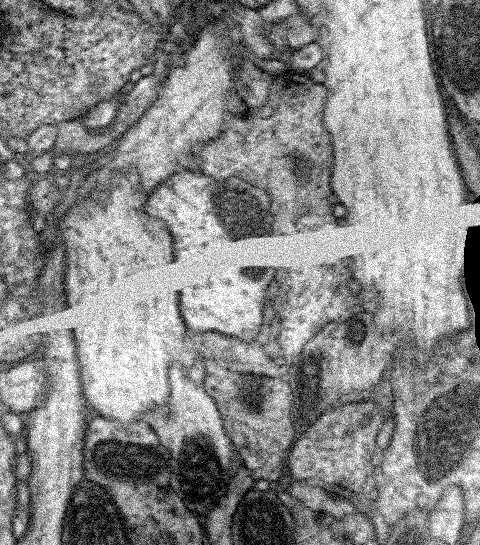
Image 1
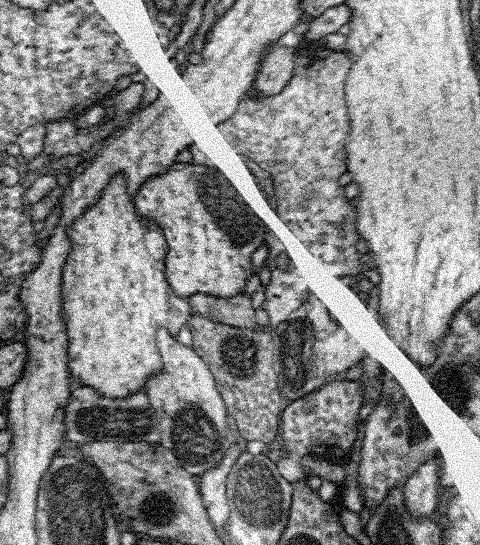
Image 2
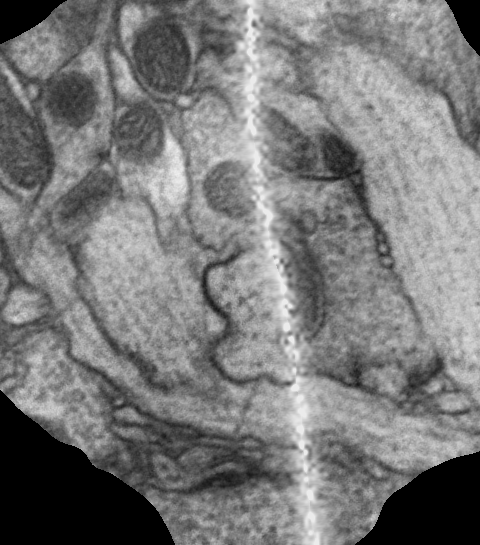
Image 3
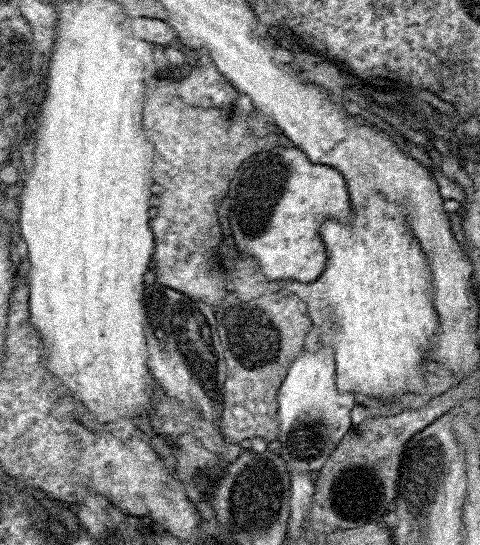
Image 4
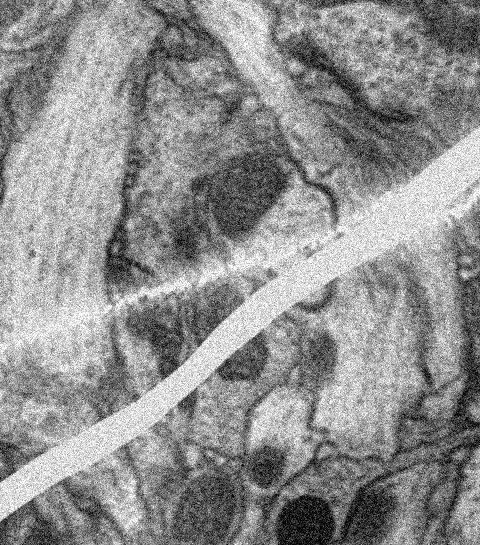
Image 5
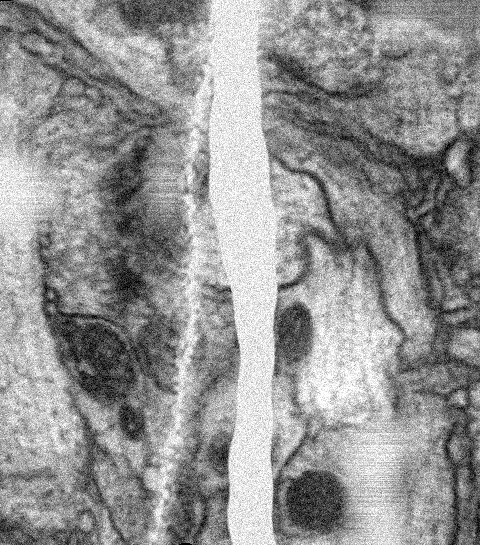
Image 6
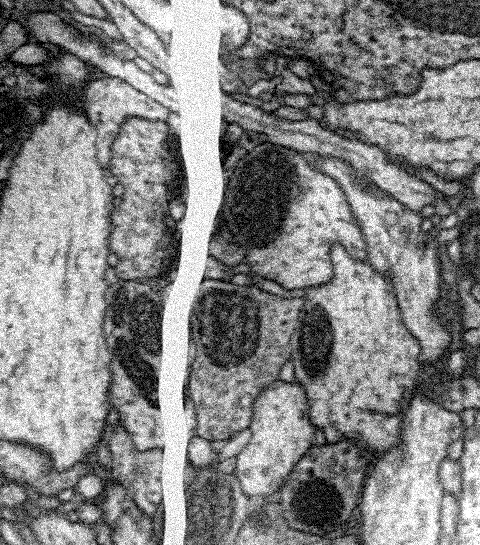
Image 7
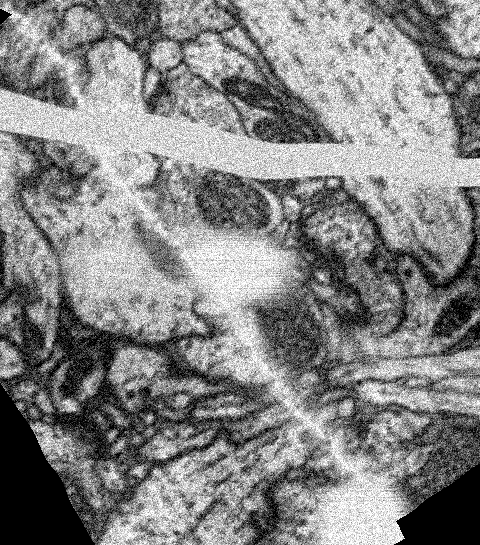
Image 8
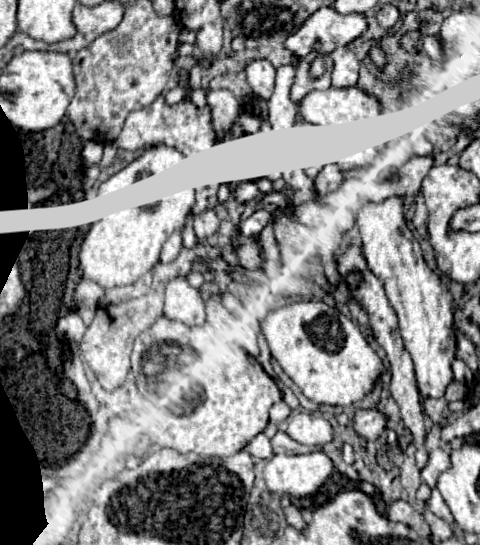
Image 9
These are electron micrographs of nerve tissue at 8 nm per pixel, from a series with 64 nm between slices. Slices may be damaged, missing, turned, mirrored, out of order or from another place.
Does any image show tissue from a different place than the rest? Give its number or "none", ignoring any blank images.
9

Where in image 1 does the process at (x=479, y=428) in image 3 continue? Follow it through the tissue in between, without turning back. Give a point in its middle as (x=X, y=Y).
(x=295, y=32)

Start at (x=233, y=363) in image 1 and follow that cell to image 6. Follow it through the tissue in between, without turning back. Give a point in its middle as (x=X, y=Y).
(x=170, y=290)

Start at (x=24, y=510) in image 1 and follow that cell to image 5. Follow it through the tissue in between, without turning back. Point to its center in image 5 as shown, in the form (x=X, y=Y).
(x=434, y=544)

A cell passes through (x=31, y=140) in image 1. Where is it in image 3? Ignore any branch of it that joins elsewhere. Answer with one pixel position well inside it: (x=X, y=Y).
(x=170, y=475)

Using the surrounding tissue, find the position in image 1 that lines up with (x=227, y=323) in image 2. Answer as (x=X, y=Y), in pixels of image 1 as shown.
(x=241, y=361)

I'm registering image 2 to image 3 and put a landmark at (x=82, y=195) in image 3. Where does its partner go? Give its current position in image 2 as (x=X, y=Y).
(x=111, y=426)

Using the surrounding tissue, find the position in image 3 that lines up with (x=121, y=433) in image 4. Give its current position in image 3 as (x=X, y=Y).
(x=308, y=26)

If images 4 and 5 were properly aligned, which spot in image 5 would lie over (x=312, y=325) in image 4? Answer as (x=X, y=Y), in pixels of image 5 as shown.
(x=301, y=356)

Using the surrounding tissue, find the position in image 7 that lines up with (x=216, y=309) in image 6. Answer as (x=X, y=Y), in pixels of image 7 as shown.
(x=277, y=306)

